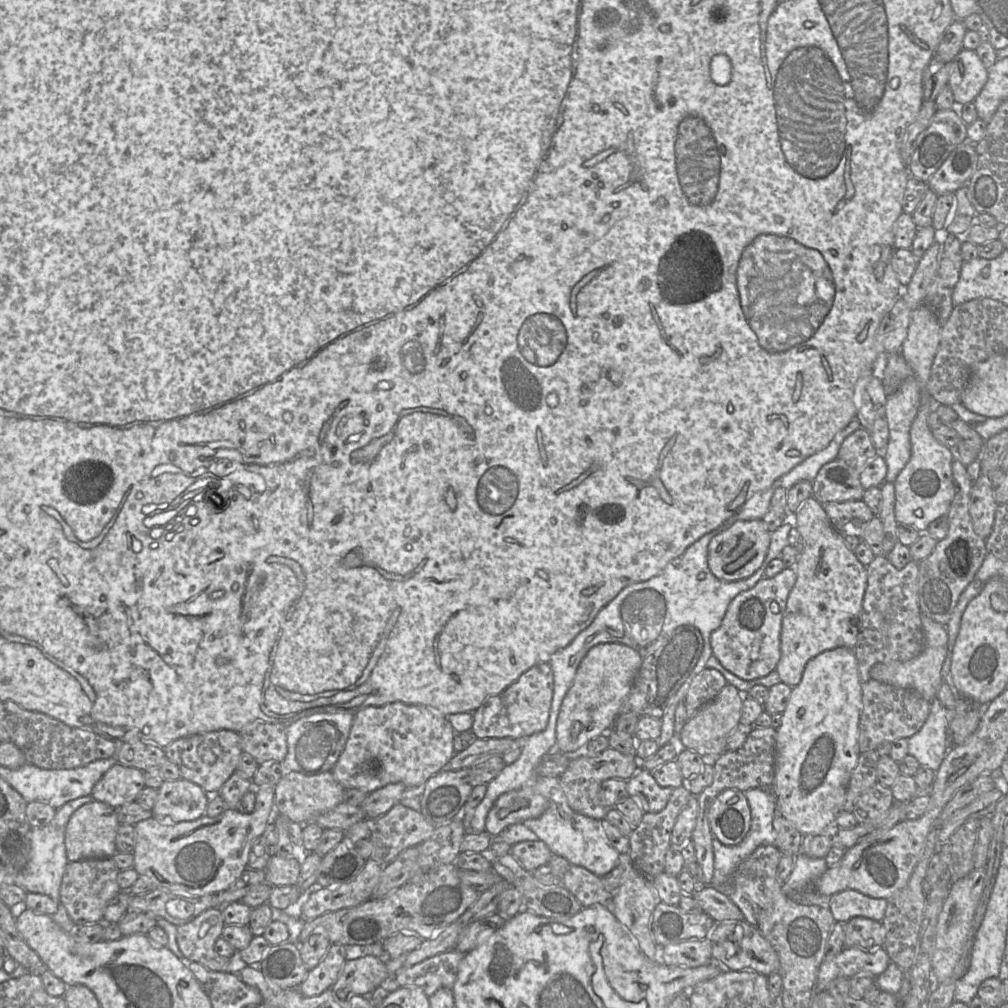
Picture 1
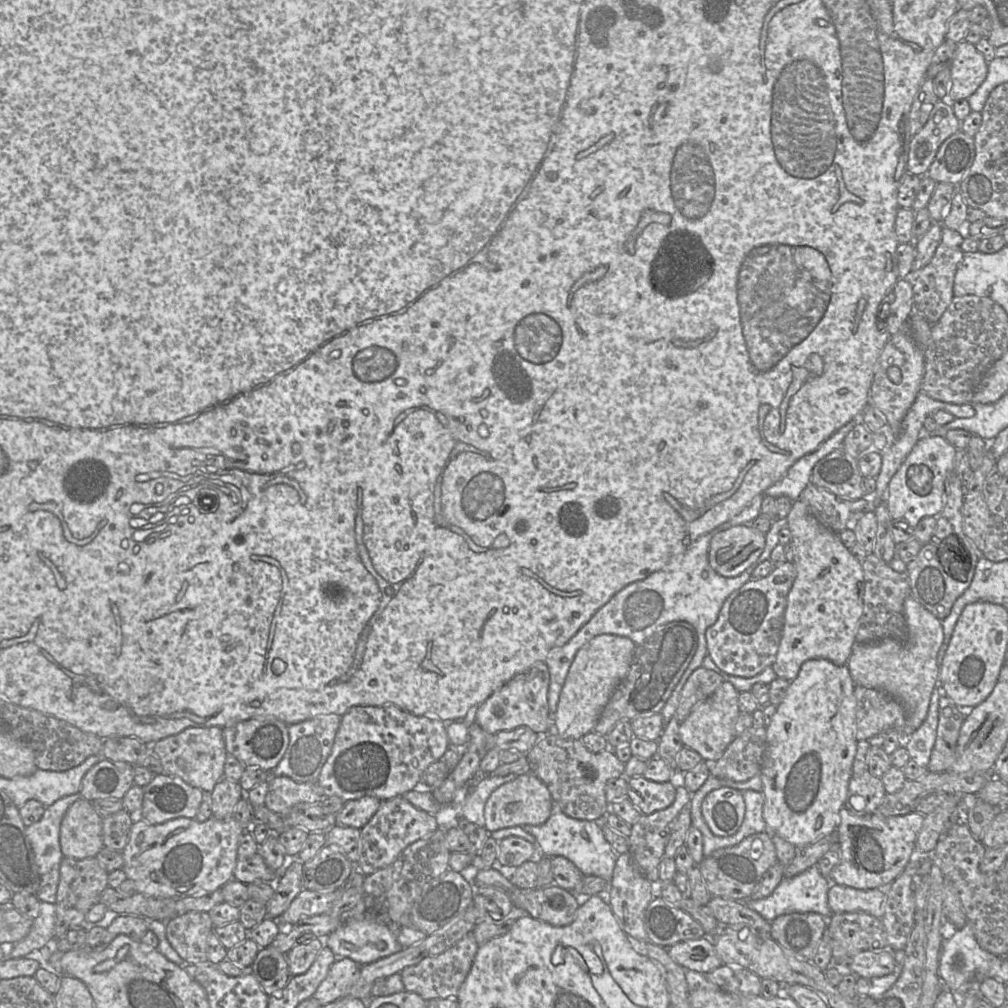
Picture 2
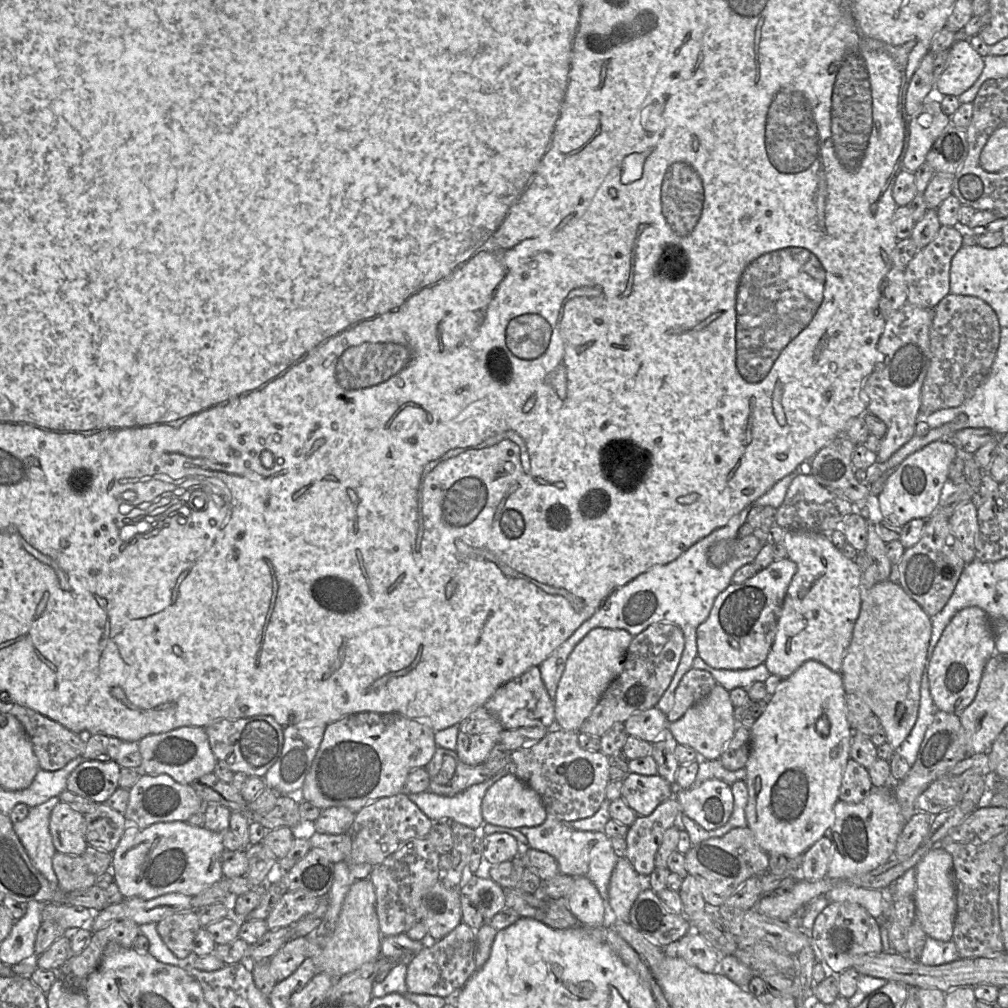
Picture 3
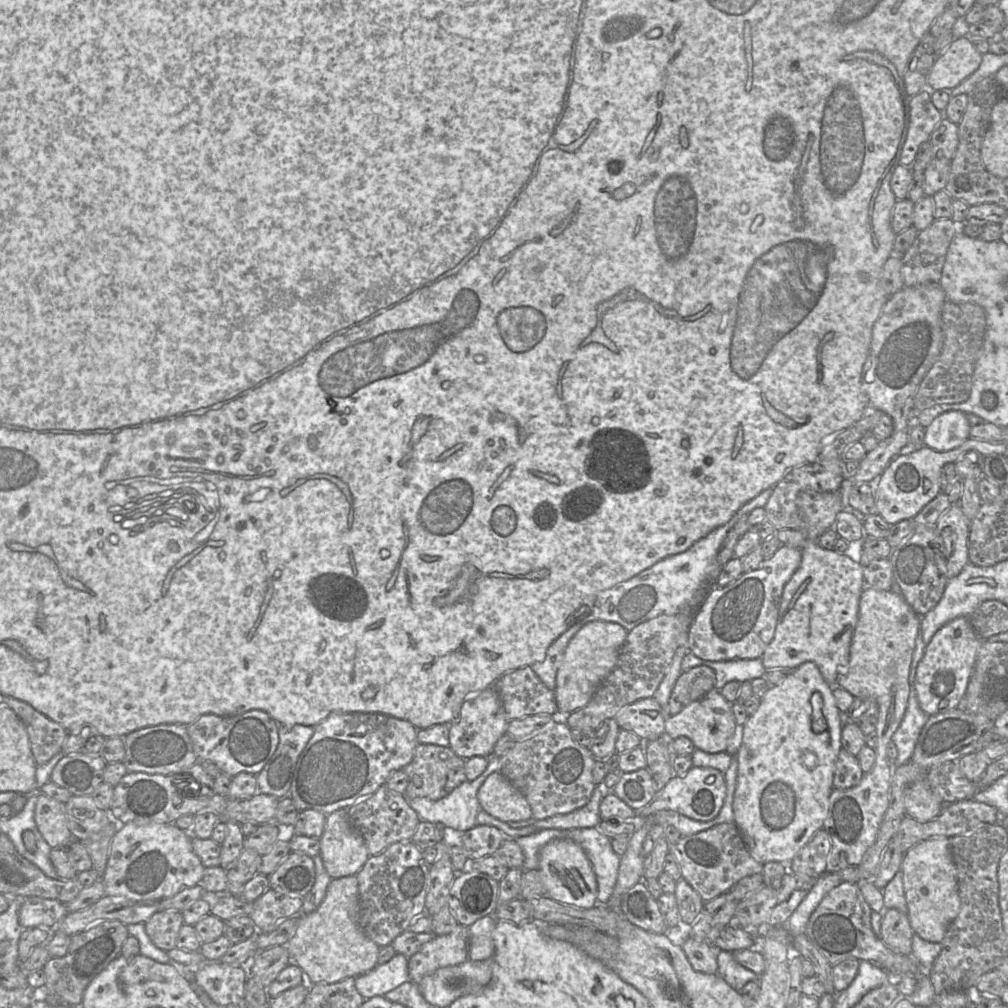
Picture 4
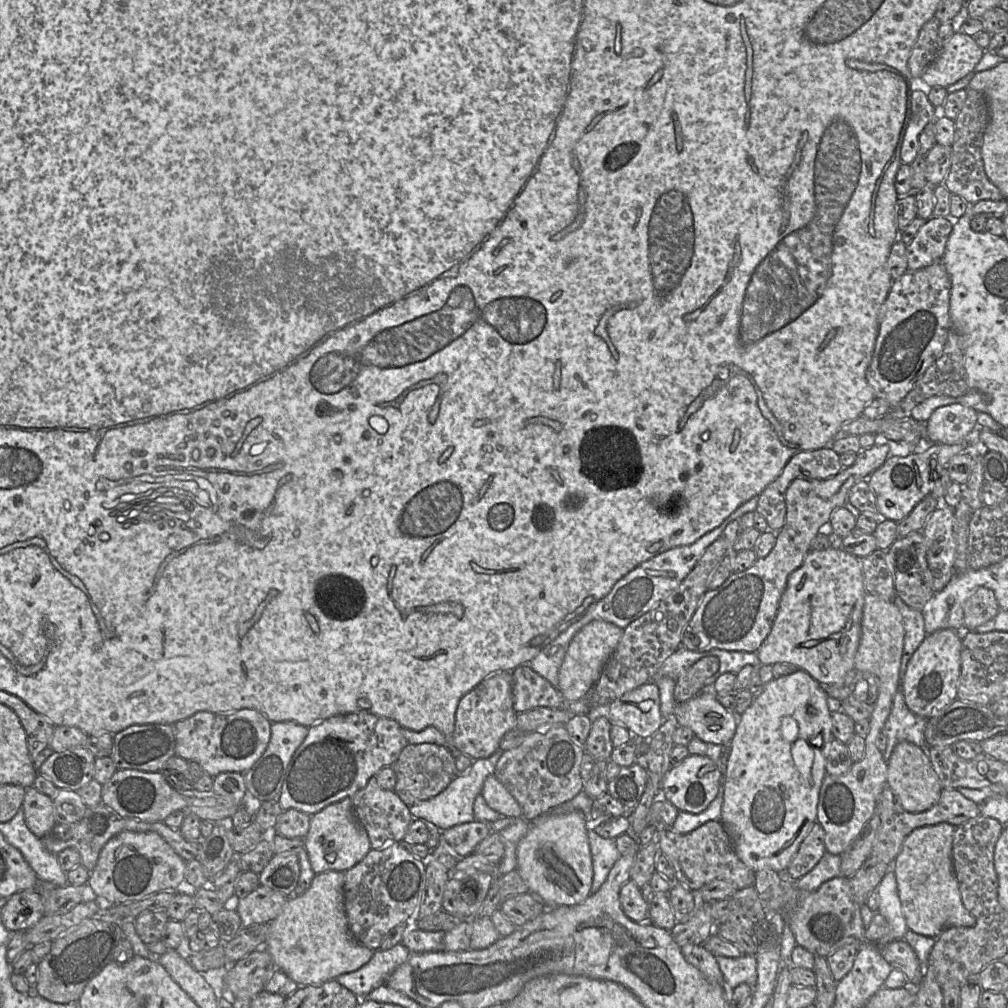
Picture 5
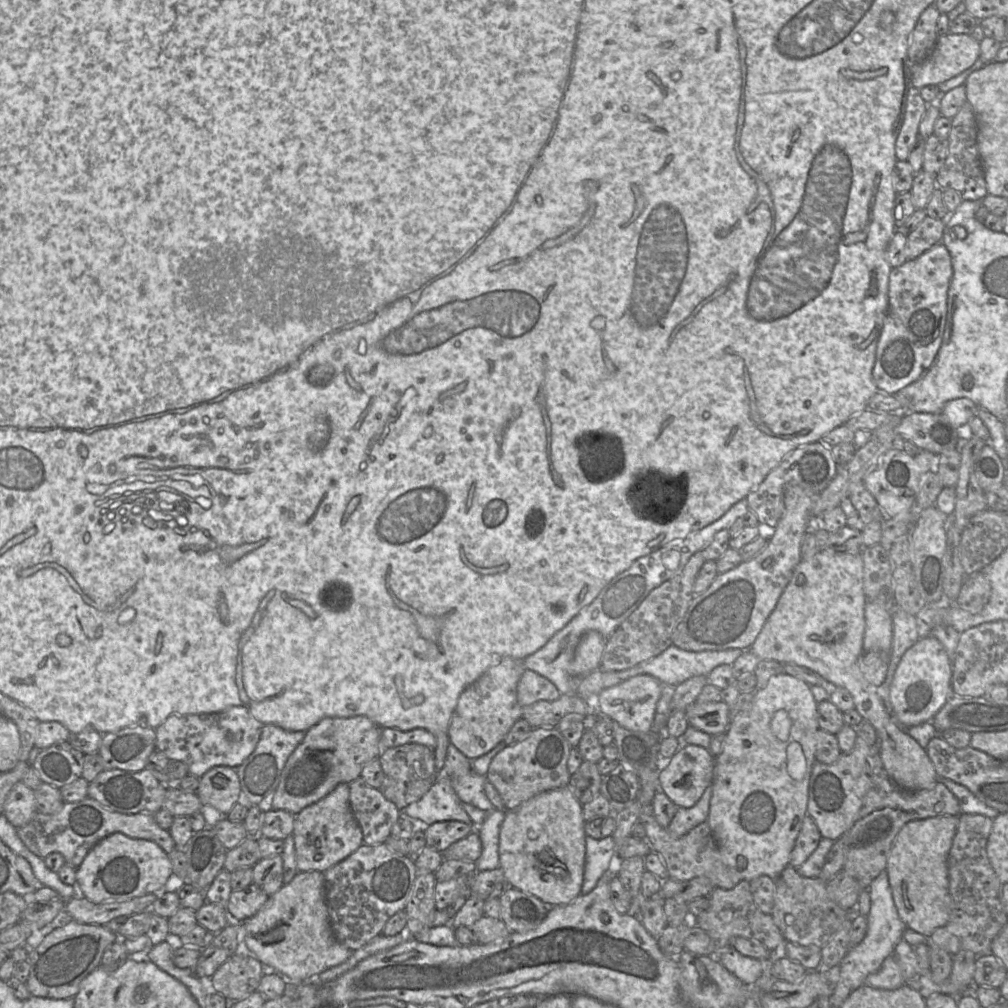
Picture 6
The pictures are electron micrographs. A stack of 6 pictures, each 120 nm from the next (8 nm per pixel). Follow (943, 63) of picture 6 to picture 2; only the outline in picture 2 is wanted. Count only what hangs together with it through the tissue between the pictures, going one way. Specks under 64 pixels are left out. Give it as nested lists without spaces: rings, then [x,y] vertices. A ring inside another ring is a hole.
[[[963,40],[956,45],[950,66],[950,89],[947,97],[958,101],[970,97],[987,76],[988,63],[975,46]]]

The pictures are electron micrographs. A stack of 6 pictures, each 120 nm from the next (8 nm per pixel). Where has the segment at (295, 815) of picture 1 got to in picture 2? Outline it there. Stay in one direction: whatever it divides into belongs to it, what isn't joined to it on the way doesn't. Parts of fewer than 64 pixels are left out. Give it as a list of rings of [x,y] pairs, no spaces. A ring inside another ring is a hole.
[[[286,776],[272,777],[264,806],[281,815],[287,815],[298,803],[317,803],[323,797],[317,782],[298,783]]]

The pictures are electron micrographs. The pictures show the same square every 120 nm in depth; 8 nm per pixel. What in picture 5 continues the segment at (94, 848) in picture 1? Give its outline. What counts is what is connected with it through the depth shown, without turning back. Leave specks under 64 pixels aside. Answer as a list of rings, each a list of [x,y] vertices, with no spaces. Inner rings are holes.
[[[34,787],[26,788],[22,809],[28,828],[39,839],[56,824],[52,799]]]

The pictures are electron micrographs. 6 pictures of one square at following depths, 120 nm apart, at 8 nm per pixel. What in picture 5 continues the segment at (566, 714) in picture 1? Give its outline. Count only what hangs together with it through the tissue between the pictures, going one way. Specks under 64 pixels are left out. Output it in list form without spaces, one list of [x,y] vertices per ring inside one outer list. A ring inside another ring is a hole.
[[[594,620],[585,625],[573,637],[559,669],[558,690],[565,702],[578,701],[589,695],[617,647],[622,634],[623,629],[615,624],[603,620]]]

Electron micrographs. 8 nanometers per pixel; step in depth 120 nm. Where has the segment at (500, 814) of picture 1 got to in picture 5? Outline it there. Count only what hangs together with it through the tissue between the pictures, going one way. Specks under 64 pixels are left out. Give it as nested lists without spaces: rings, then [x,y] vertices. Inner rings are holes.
[[[494,774],[485,779],[481,794],[487,805],[501,815],[510,818],[522,817],[519,803]]]

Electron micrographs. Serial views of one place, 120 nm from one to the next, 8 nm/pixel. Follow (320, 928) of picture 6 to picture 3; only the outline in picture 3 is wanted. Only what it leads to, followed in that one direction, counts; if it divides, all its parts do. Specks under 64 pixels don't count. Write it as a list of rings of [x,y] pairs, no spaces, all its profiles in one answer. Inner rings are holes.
[[[357,879],[344,899],[334,931],[324,938],[308,939],[308,958],[313,960],[318,972],[337,979],[377,960],[382,938],[376,912],[375,888],[369,879]]]

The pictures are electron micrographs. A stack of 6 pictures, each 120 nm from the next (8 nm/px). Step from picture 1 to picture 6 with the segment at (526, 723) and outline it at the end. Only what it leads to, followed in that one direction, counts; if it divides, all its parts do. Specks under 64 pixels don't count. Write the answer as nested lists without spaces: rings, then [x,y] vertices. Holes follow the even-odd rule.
[[[525,669],[517,685],[517,700],[522,707],[538,701],[554,701],[560,696],[550,680],[530,669]]]

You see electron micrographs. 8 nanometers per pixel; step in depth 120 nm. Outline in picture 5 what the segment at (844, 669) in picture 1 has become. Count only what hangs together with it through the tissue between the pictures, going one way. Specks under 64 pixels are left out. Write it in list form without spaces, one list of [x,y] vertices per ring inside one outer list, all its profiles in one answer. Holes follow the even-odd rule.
[[[797,670],[765,683],[761,694],[739,716],[723,776],[720,821],[738,858],[755,873],[763,869],[786,873],[802,841],[817,821],[819,792],[827,773],[826,756],[834,739],[827,697],[821,685],[809,673]]]

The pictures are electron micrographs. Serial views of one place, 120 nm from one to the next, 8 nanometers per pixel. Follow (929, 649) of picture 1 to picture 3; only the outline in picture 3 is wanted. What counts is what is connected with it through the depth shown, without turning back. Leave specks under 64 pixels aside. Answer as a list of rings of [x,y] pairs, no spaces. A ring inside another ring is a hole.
[[[889,580],[882,581],[873,585],[868,591],[863,592],[860,614],[854,626],[851,644],[844,656],[842,663],[841,675],[843,687],[847,694],[855,694],[869,706],[873,714],[876,715],[876,717],[879,719],[881,726],[886,732],[887,743],[889,743],[895,751],[901,746],[902,742],[910,734],[918,717],[918,709],[920,704],[920,686],[922,674],[925,668],[931,631],[931,617],[928,616],[926,612],[910,596],[907,595],[907,593],[898,583],[893,583]]]

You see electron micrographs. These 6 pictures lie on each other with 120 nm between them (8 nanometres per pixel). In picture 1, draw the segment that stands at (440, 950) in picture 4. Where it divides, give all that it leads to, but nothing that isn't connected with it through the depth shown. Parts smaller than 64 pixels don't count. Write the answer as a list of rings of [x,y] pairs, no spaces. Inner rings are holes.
[[[452,949],[403,969],[392,977],[395,978],[400,987],[418,987],[430,997],[442,988],[452,989],[457,979],[459,964],[464,955]]]

